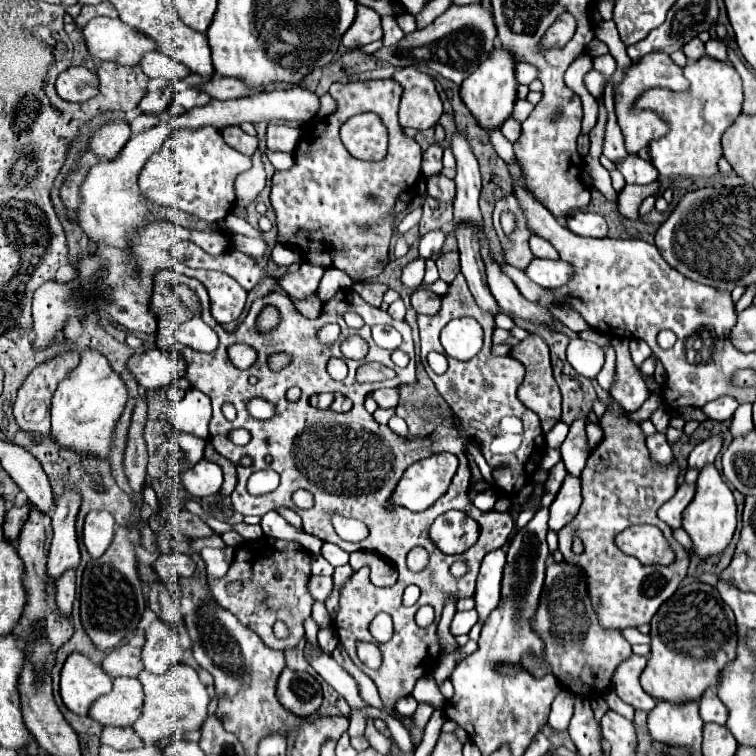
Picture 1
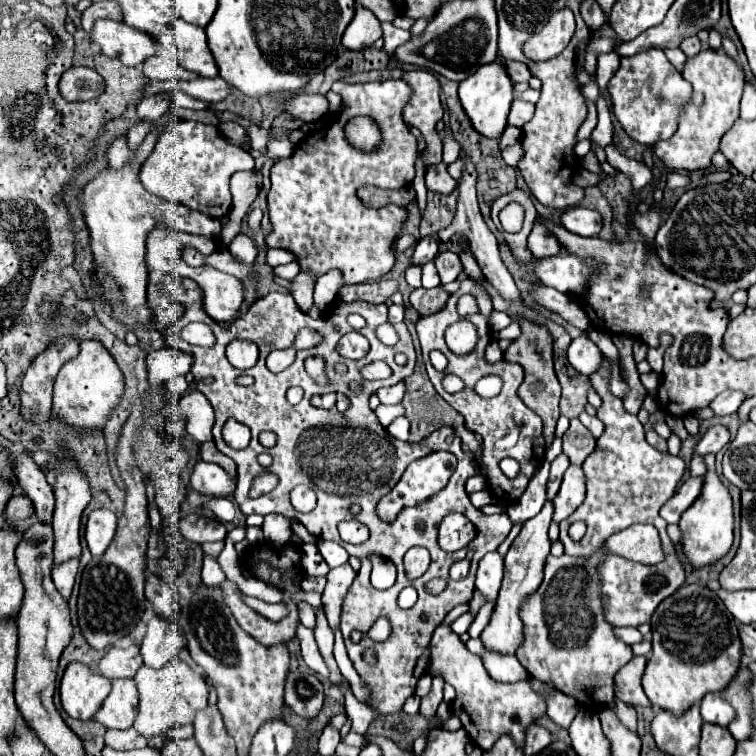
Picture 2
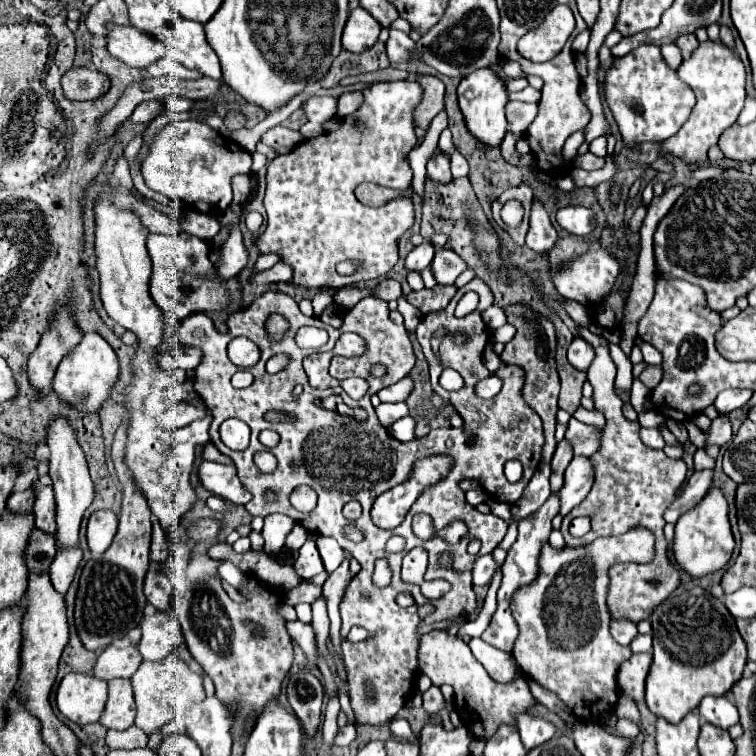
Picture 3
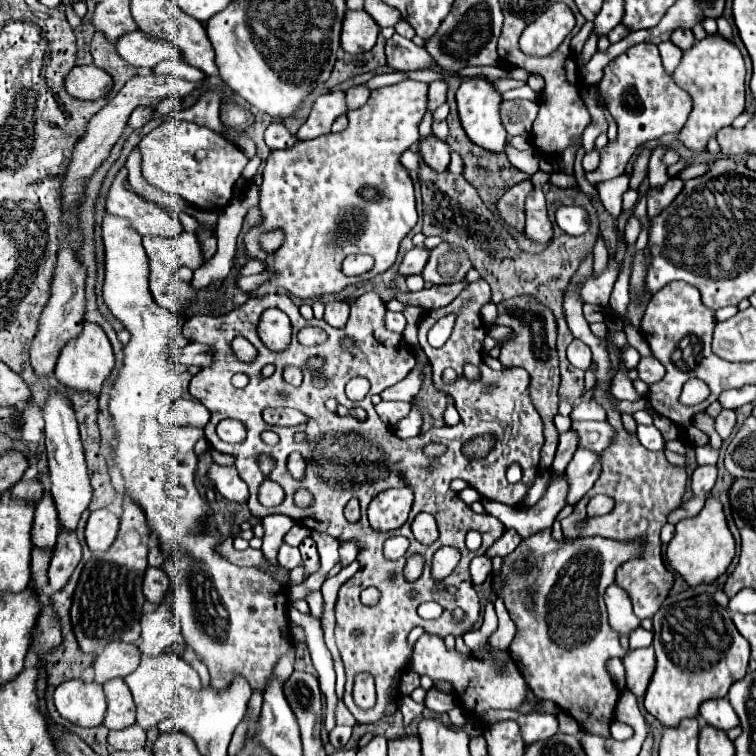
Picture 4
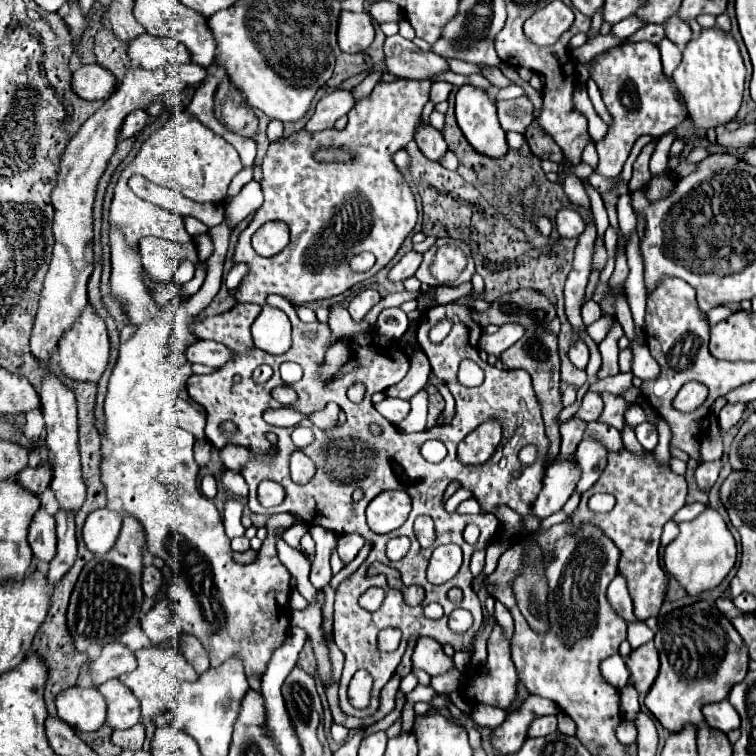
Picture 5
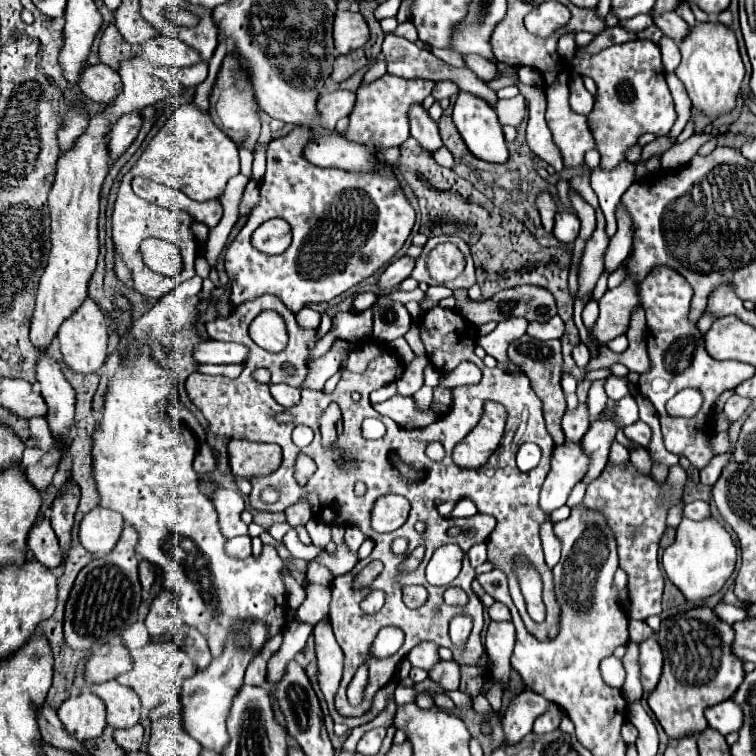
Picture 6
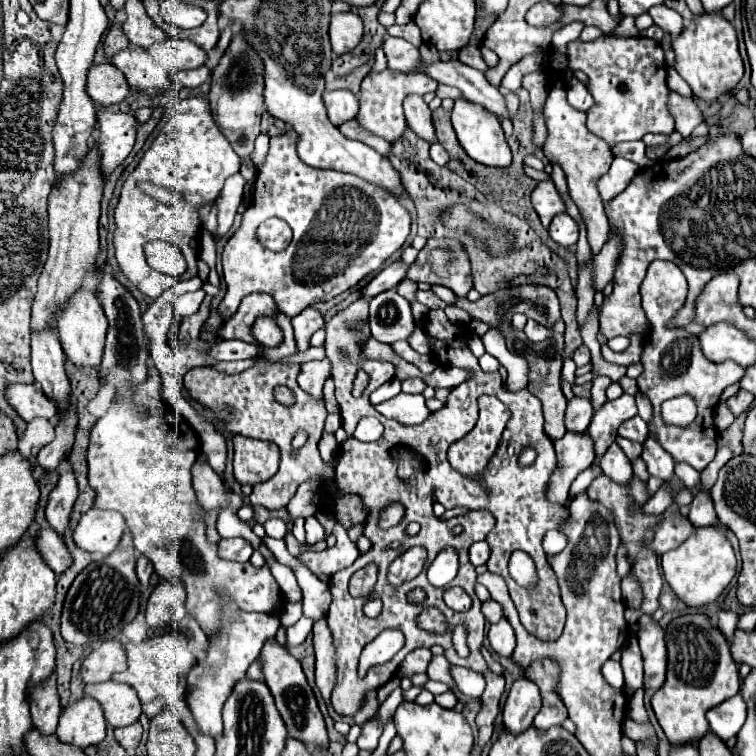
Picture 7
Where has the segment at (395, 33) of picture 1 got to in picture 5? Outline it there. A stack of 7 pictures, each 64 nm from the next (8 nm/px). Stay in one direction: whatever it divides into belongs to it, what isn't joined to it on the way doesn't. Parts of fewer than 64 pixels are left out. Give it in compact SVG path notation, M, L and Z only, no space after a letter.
M400 34L386 38L384 42L386 68L390 74L400 78L430 78L432 74L448 70L448 62L432 52L420 50L414 42L402 38Z

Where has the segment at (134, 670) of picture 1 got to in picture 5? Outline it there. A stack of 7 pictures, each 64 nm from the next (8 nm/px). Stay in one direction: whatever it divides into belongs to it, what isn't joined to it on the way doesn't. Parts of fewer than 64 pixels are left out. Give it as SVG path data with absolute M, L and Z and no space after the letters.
M110 642L102 648L102 654L90 662L92 682L100 686L106 680L120 678L122 674L128 674L136 668L136 656L130 648L126 648L120 642Z

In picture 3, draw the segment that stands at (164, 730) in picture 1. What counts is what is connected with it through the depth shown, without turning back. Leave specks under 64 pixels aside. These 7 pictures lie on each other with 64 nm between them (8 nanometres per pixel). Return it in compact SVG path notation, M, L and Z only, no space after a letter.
M170 654L162 664L142 662L130 680L132 680L136 708L138 708L136 726L144 734L152 734L152 732L162 730L176 714L184 716L184 712L186 712L184 700L204 700L204 696L206 696L202 676L194 674L176 654Z

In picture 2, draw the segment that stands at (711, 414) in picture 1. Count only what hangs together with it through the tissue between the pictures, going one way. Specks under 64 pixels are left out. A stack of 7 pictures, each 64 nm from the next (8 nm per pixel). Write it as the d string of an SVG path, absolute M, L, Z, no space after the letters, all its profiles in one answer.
M726 390L722 394L718 394L710 408L714 412L714 416L730 416L738 410L738 406L744 402L744 394L742 392L732 392L732 390Z

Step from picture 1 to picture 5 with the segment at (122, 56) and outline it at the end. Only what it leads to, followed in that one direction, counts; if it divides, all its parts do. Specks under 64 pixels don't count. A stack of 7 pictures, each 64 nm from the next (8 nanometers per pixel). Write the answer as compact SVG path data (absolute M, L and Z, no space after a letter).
M140 34L136 40L126 42L128 58L134 66L156 70L162 64L186 64L190 54L186 46L174 38L156 38L150 34Z

